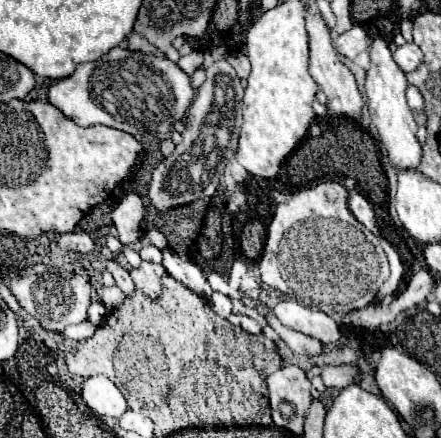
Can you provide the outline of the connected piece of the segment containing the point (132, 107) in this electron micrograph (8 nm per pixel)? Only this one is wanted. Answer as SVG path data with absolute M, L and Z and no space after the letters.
M112 48L100 60L80 64L72 76L54 82L48 98L78 126L104 124L140 138L144 132L162 136L174 130L174 124L190 108L194 94L190 76L186 72L182 76L182 68L166 56Z

